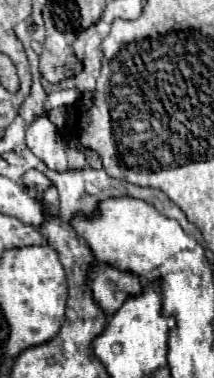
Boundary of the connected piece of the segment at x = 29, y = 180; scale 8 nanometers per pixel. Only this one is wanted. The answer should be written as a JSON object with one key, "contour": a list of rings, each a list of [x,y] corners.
{"contour":[[[28,171],[22,175],[22,183],[28,187],[28,191],[32,191],[34,195],[42,195],[48,187],[50,187],[50,179],[40,173],[40,171]]]}

